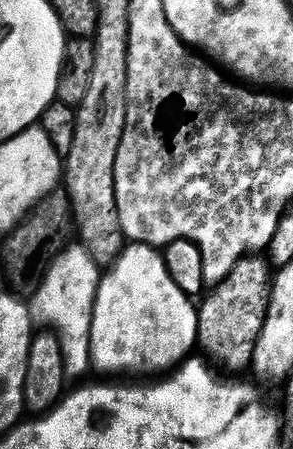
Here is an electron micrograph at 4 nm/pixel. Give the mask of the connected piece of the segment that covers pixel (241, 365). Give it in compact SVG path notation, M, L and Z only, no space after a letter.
M249 256L234 267L224 282L211 291L213 294L204 303L199 303L198 346L201 351L204 349L202 351L203 357L209 363L215 364L217 362L224 370L247 371L251 367L252 357L256 351L256 341L268 315L268 299L272 296L273 281L274 274L269 263L263 257Z

